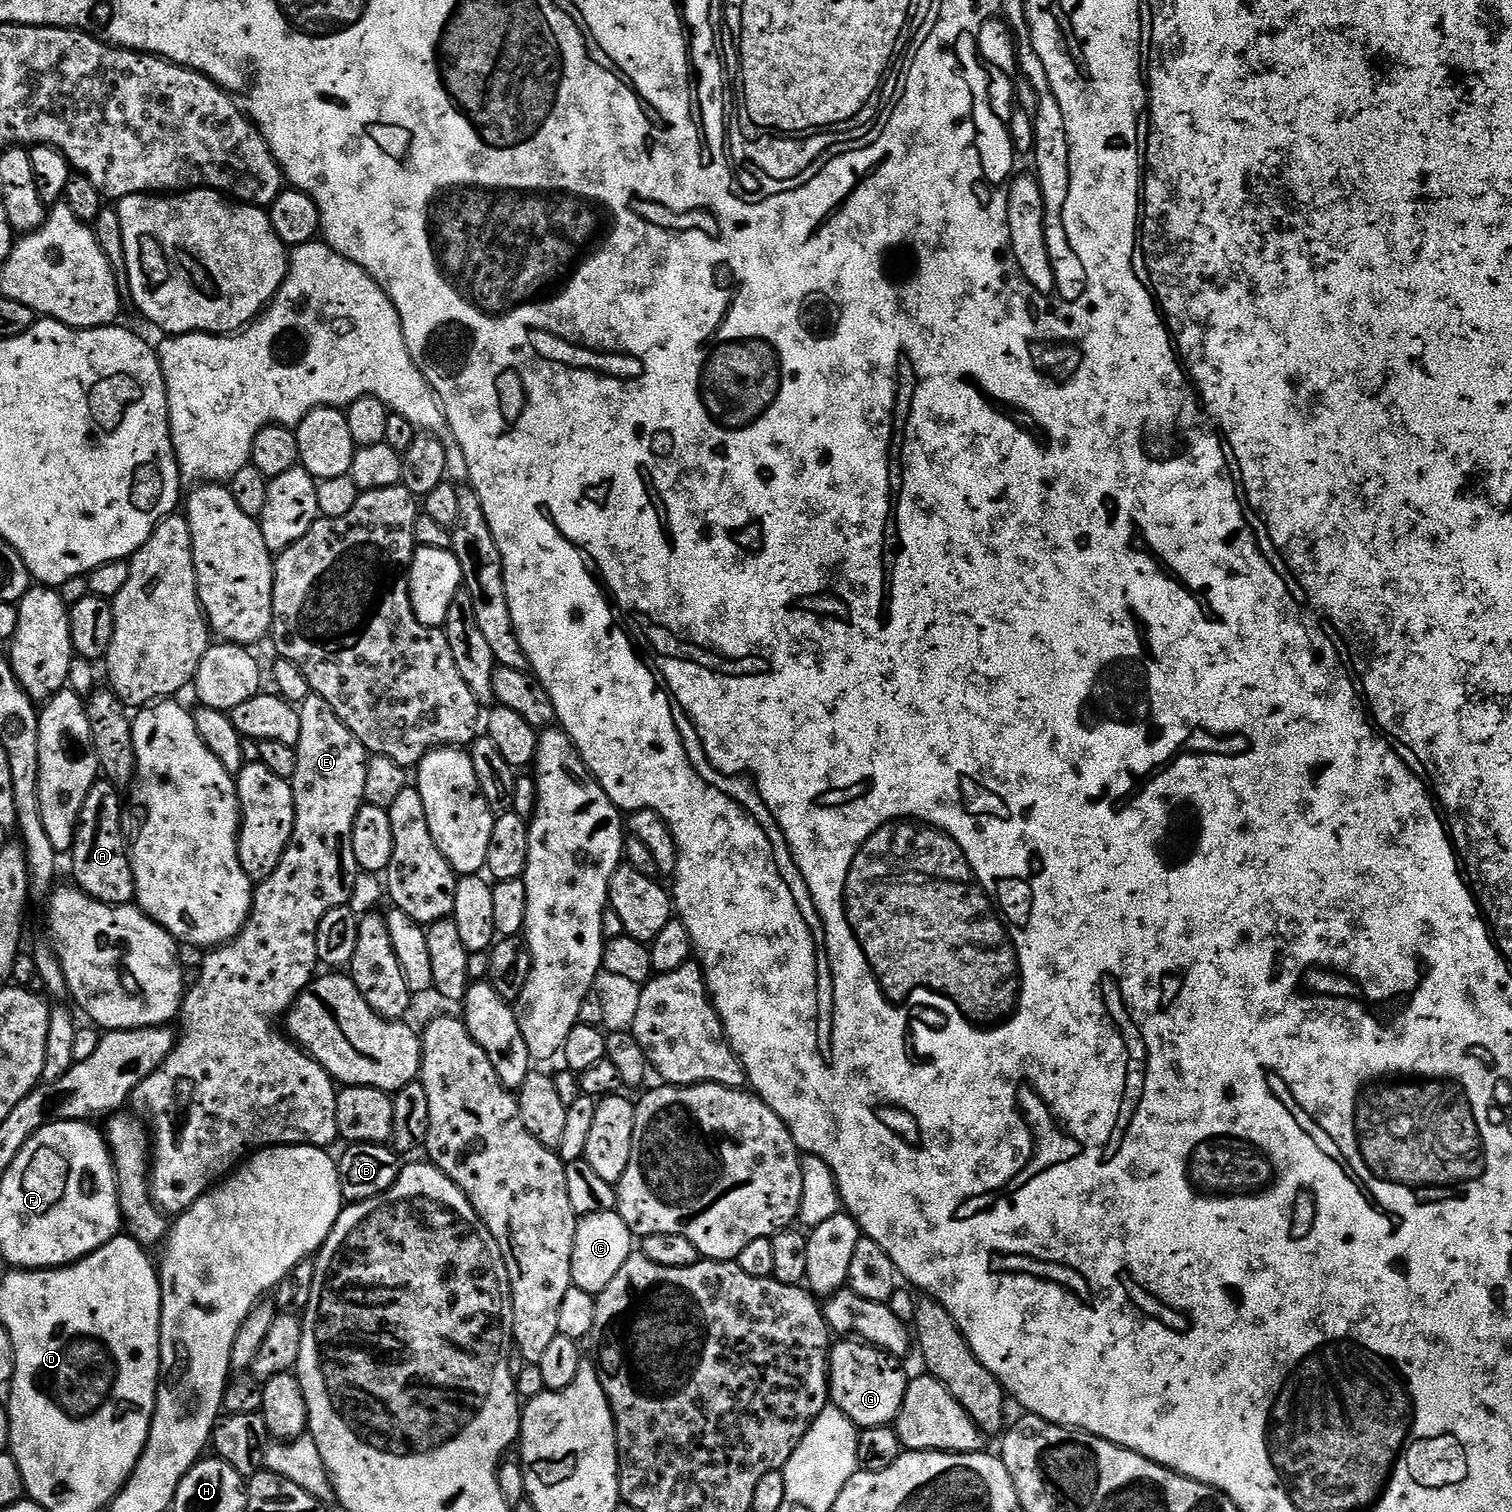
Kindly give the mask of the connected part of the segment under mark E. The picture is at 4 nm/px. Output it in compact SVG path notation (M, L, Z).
M310 695L299 704L298 711L302 734L295 746L298 770L294 770L294 778L290 781L296 811L292 841L274 874L259 881L254 892L252 914L243 932L235 940L205 955L208 957L200 968L200 977L193 988L191 985L187 989L182 1005L182 1031L187 1036L236 1036L236 1032L232 1032L232 1012L264 1012L283 1017L317 975L316 935L322 918L326 918L330 910L343 908L351 901L355 880L361 873L354 858L352 835L354 818L358 818L358 810L365 805L364 787L370 753L336 717L326 698Z

